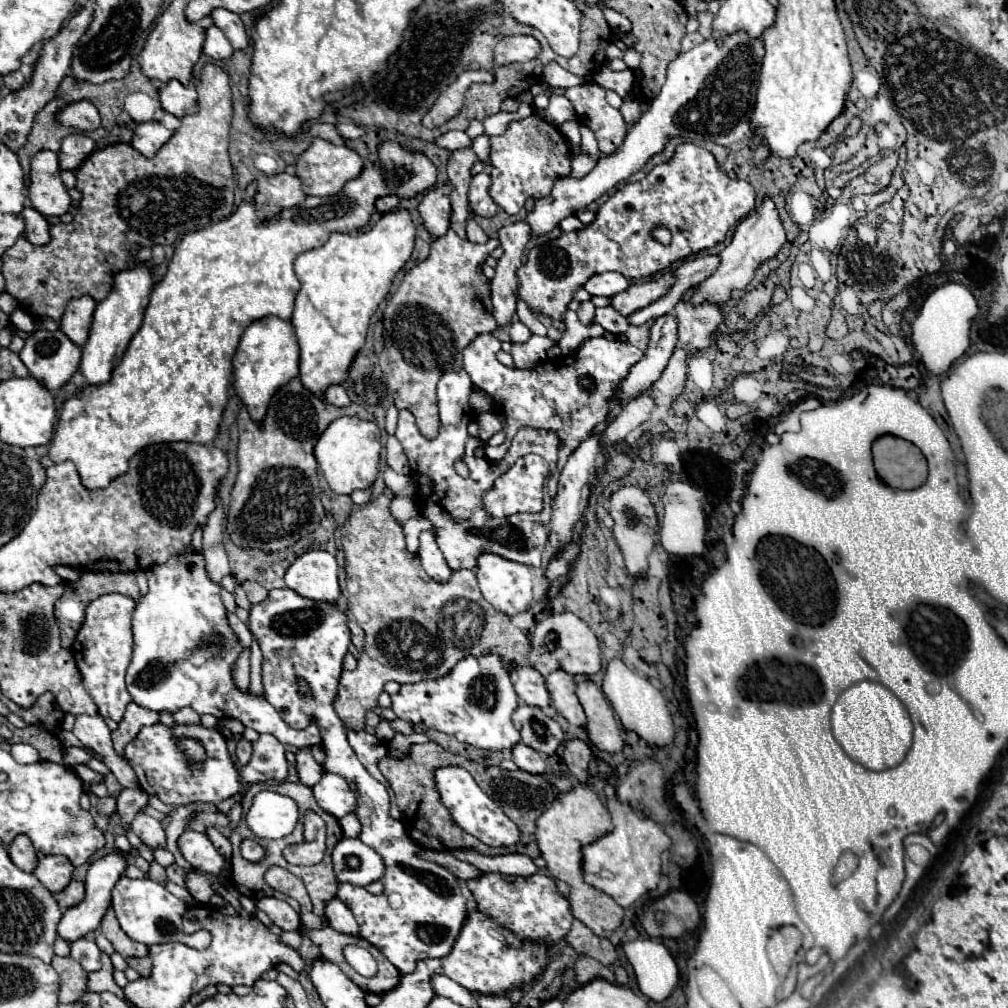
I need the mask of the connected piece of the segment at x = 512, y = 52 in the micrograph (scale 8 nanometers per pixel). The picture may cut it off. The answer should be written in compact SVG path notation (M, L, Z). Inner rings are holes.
M529 35L503 37L495 45L495 63L507 65L513 61L531 61L539 55L539 51L541 51L539 41Z

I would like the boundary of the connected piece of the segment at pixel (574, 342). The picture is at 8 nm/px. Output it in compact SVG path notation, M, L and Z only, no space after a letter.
M567 311L567 315L563 317L563 323L567 325L567 331L563 335L563 339L559 341L559 347L563 351L563 355L571 355L575 353L585 339L589 337L601 337L605 333L605 329L601 325L591 325L591 327L583 327L577 319L575 311Z

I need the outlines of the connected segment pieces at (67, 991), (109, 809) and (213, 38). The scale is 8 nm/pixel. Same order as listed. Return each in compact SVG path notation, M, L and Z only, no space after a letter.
M53 957L51 965L61 977L59 1003L77 1003L87 985L87 971L71 957Z
M105 797L105 799L99 799L97 803L97 813L105 815L105 817L111 817L115 813L115 797Z
M209 27L207 29L207 39L203 45L203 53L209 55L211 59L229 59L233 55L233 45L229 43L229 39L223 35L223 31L219 27Z

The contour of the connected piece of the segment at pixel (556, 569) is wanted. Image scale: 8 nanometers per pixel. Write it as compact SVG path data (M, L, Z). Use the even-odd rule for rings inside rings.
M579 541L571 543L571 547L567 547L567 555L563 555L563 559L559 559L559 563L551 563L551 567L545 567L545 577L551 581L549 597L559 593L559 587L567 581L567 573L577 555L579 555Z

